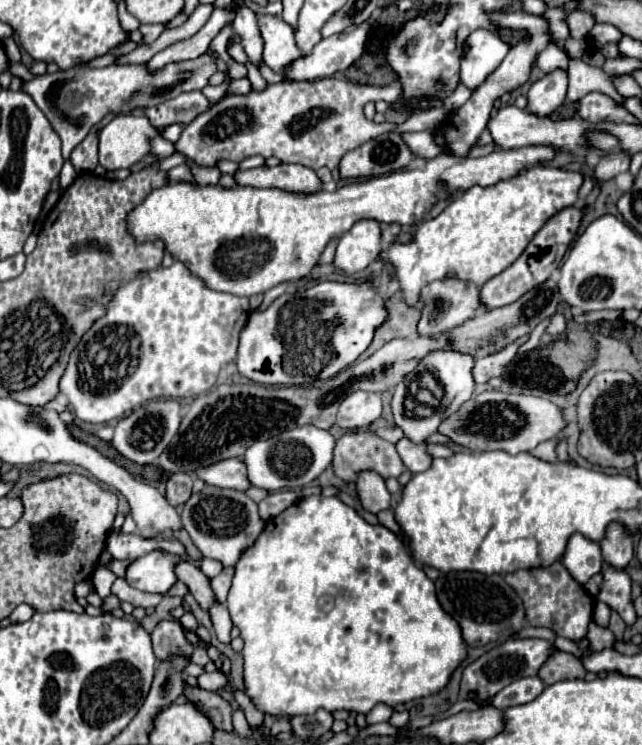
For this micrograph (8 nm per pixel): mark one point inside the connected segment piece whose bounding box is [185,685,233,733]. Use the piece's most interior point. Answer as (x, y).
(219, 711)

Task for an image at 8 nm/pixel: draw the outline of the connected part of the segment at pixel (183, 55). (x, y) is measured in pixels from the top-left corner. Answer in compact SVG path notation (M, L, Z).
M213 9L209 21L189 39L185 41L179 41L175 45L169 45L167 49L159 51L147 65L149 69L159 69L167 63L173 63L173 61L185 61L185 59L195 59L199 55L203 55L211 43L211 39L221 31L221 27L231 21L235 15L235 11L223 11L223 9Z

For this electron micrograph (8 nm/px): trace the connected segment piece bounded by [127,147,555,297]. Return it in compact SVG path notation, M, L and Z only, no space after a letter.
M521 147L521 149L509 149L509 151L493 151L491 155L485 155L485 157L479 157L479 159L471 159L471 157L455 157L455 155L449 155L449 153L443 153L435 159L429 159L425 169L413 169L413 171L395 171L395 173L389 173L389 175L381 175L381 177L371 177L371 179L365 179L365 181L357 181L357 183L349 183L349 185L343 185L339 187L337 191L329 193L329 191L317 191L317 193L289 193L289 191L283 191L283 189L275 189L275 187L267 187L267 189L261 189L261 187L231 187L231 189L225 189L221 185L199 185L199 183L185 183L185 181L173 181L173 183L167 183L159 189L153 189L147 199L137 205L135 209L129 211L127 215L127 231L131 237L135 237L137 243L145 243L145 241L157 241L161 239L165 243L165 253L169 253L175 261L181 261L185 263L185 267L199 279L205 281L205 285L213 291L223 291L223 293L233 293L233 295L241 295L241 297L251 297L251 295L257 295L257 293L265 293L269 291L271 287L283 283L283 281L293 281L293 279L301 279L305 277L319 261L323 249L327 247L329 241L333 241L335 237L339 239L345 231L351 229L353 223L361 221L361 219L375 219L379 223L399 223L399 225L411 225L413 221L419 221L439 199L451 195L451 193L459 193L459 191L465 191L473 185L493 185L501 179L509 179L509 177L515 177L521 169L525 167L531 167L531 165L537 165L539 161L549 161L553 159L555 155L555 149L553 147Z

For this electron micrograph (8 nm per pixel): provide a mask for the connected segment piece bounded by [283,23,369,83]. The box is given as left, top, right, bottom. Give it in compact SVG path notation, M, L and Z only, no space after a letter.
M363 23L363 25L351 25L343 33L319 41L311 53L303 53L297 61L293 61L293 65L289 65L289 69L283 71L285 79L293 83L313 81L345 71L361 57L367 33L369 25Z

